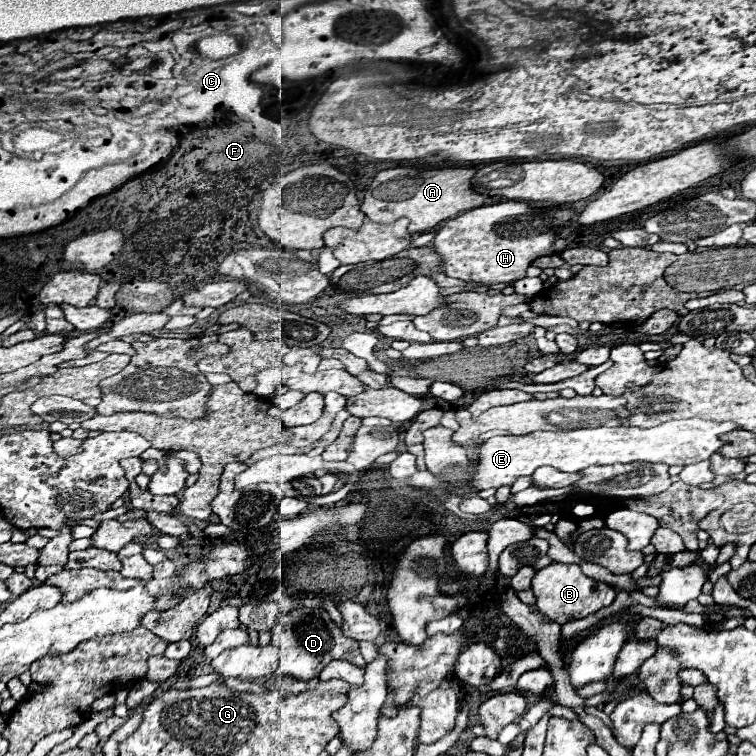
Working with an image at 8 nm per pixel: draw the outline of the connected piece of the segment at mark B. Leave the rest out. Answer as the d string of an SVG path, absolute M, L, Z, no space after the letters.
M555 561L533 577L531 589L537 599L535 601L537 611L541 611L545 617L549 617L551 621L555 621L559 625L571 621L571 619L583 619L591 613L597 613L599 609L611 605L617 595L617 591L611 585L593 581L587 575L583 575L579 565L565 565L565 563L555 563Z

